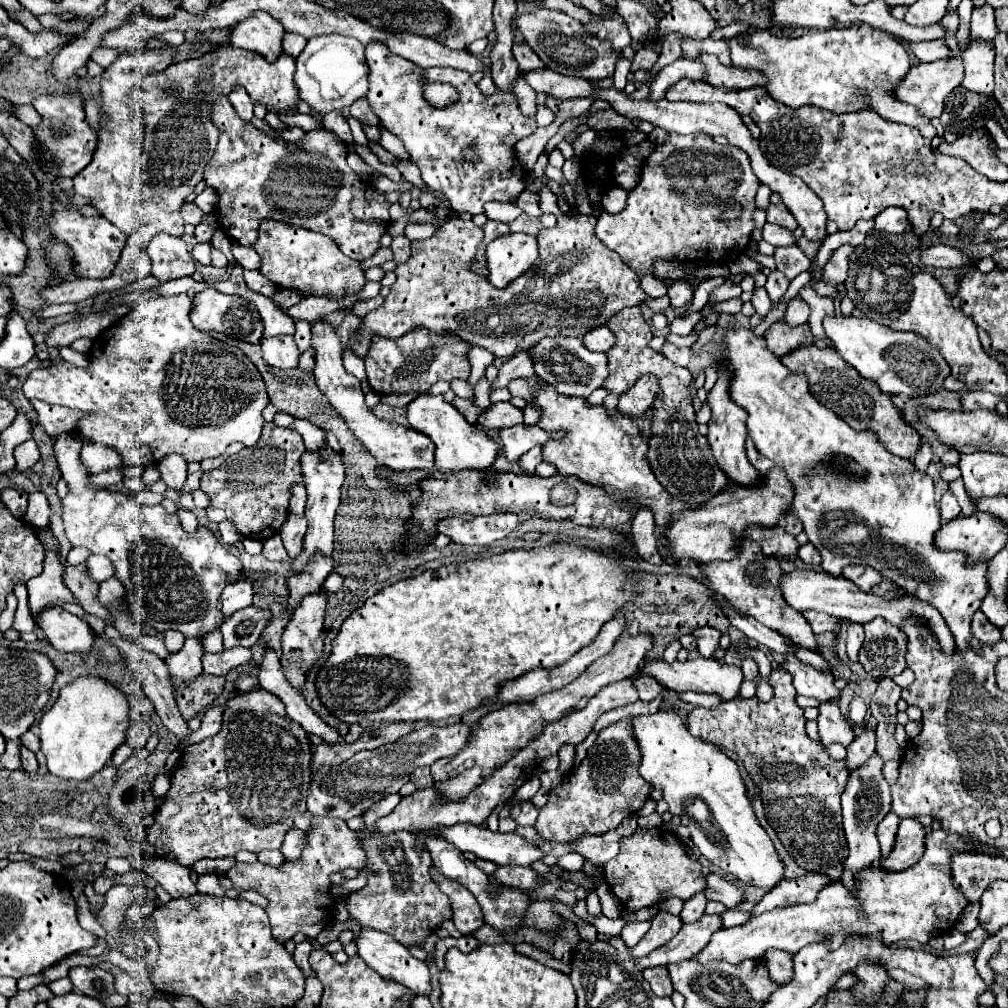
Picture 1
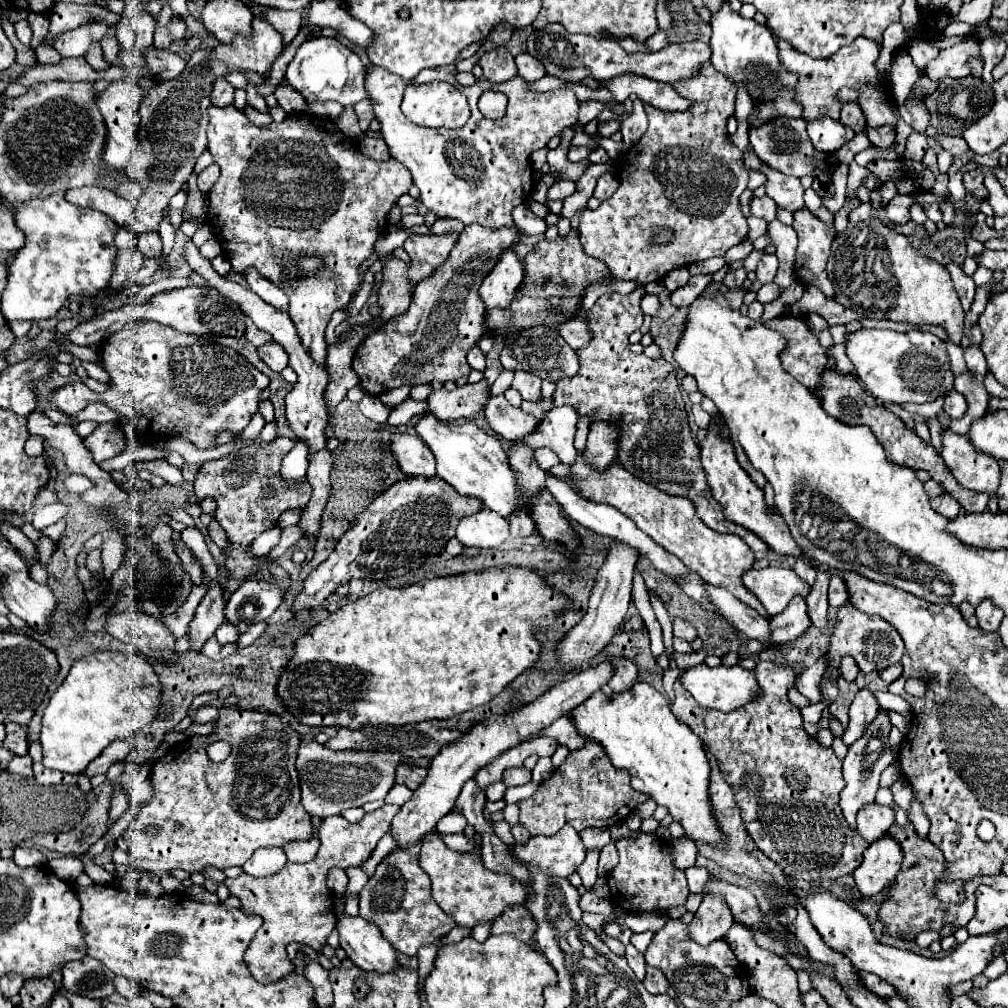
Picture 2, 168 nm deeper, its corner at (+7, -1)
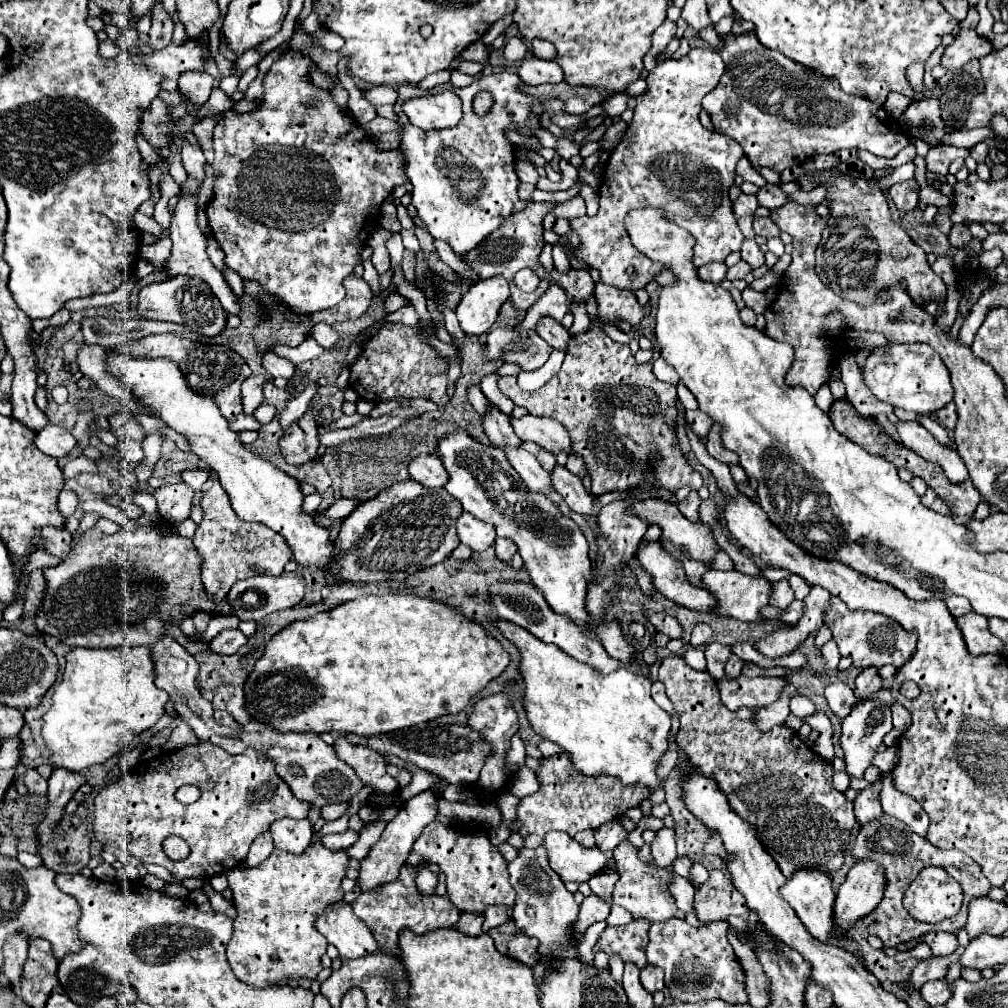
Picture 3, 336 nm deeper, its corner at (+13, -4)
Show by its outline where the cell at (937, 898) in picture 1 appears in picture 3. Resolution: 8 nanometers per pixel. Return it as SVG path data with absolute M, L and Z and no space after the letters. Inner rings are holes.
M891 774L883 776L881 806L883 806L883 812L887 812L887 814L903 820L905 824L909 824L915 834L919 834L919 836L927 834L927 826L929 826L927 812L913 798L903 796L901 792L895 790Z

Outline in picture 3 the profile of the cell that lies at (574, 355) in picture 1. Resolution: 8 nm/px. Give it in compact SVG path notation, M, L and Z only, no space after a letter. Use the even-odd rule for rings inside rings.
M493 328L487 332L485 340L485 358L515 362L523 370L541 368L553 348L533 330L515 332L513 328Z

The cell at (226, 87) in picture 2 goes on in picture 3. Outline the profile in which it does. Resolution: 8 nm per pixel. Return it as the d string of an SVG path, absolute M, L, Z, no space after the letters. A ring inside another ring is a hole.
M183 72L177 80L177 90L193 104L205 104L213 88L213 76L207 72Z

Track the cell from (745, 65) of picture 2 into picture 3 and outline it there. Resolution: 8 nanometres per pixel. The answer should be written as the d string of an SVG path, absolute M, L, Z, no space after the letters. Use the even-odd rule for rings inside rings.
M753 32L745 36L727 34L723 38L723 48L719 50L719 54L725 62L725 74L721 76L717 88L703 98L703 108L711 116L713 130L735 138L755 170L767 166L775 172L783 172L789 166L805 162L813 154L835 154L843 148L867 150L881 158L893 158L901 148L909 144L899 128L899 122L895 122L895 118L883 106L877 106L859 96L845 94L839 88L837 80L831 80L831 84L823 84L823 80L807 76L807 68L789 60L781 52L765 48Z

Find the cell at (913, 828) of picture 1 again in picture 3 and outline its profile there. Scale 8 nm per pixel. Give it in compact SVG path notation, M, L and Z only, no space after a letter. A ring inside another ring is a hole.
M871 860L855 862L835 898L835 932L847 934L859 918L873 912L883 898L883 888L885 878L879 864Z

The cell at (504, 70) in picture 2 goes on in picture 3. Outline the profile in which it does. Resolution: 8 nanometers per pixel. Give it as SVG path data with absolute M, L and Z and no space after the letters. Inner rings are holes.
M479 40L475 44L471 44L463 54L461 54L463 60L475 60L475 62L481 62L481 60L489 60L489 52L485 48L485 44Z

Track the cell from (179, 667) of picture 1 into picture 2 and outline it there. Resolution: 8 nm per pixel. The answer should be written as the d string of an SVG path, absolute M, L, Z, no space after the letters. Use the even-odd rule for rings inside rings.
M217 581L209 583L207 595L201 599L199 607L195 609L195 617L189 623L189 649L191 651L201 651L201 645L209 637L215 635L217 627L225 621L225 595L223 589Z

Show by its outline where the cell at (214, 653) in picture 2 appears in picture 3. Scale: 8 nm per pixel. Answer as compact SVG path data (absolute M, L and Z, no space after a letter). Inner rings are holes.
M223 630L211 640L211 650L219 654L235 654L243 644L247 644L247 636L241 630Z

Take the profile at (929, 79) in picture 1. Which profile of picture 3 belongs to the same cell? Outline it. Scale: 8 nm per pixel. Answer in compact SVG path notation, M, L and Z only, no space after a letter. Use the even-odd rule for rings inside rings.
M961 30L953 44L945 48L945 54L941 58L941 64L947 70L957 70L963 64L967 64L973 58L981 58L993 50L993 44L989 38L979 36L977 30Z

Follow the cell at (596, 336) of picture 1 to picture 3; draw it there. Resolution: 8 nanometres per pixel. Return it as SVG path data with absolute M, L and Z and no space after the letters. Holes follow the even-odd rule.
M543 316L539 318L539 322L535 324L535 332L555 350L565 350L567 348L567 340L571 338L569 330L559 322L553 320L551 316Z

